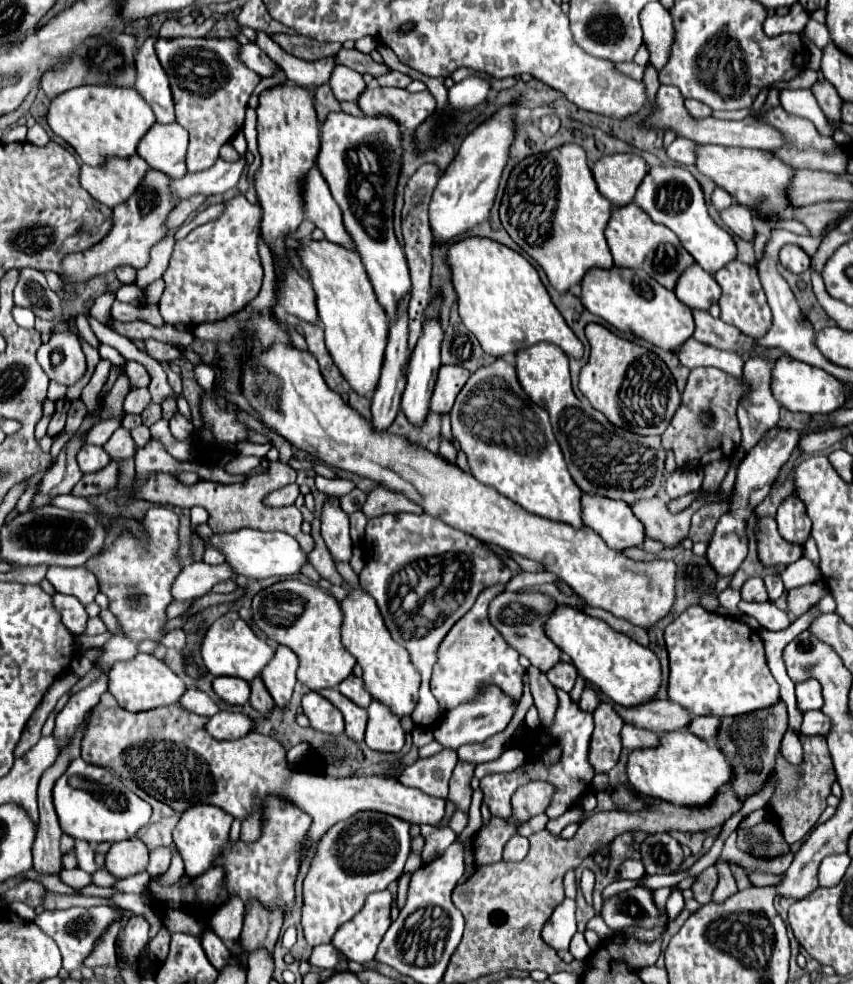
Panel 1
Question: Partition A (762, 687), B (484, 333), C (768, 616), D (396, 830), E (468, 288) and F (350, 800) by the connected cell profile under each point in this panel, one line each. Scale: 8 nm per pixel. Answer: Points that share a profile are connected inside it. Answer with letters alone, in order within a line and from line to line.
A
B E
C
D
F

